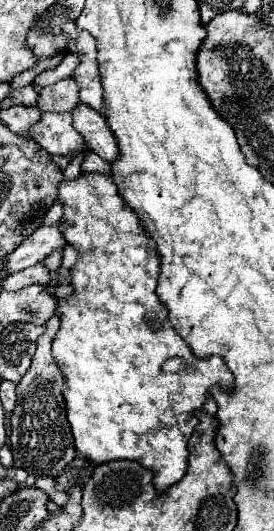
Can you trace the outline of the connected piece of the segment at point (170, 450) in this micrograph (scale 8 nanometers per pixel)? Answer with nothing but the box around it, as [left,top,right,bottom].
[52,172,232,490]

